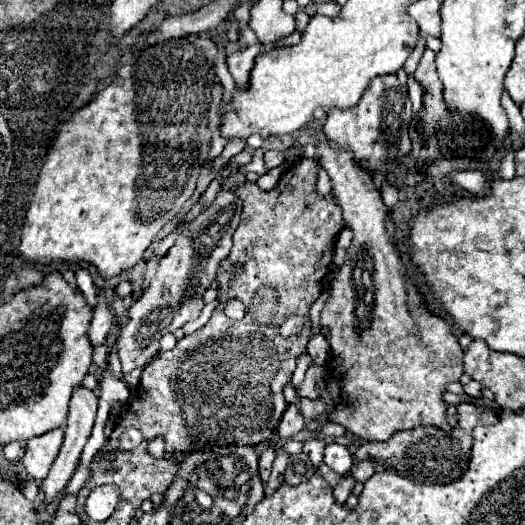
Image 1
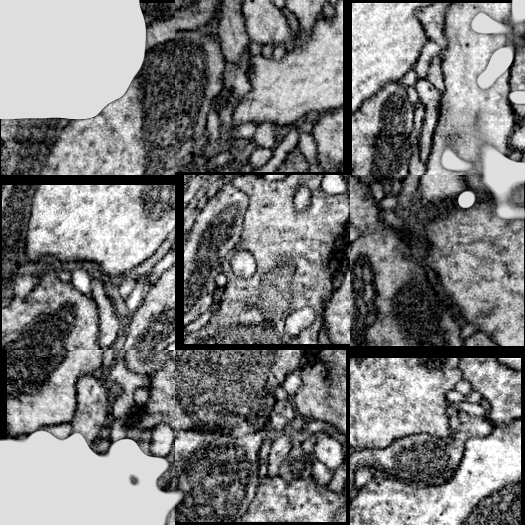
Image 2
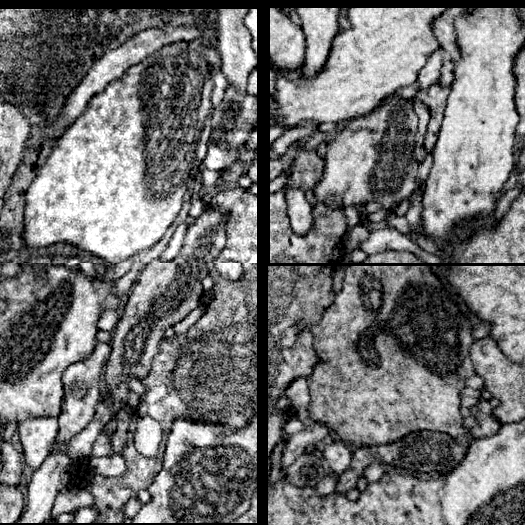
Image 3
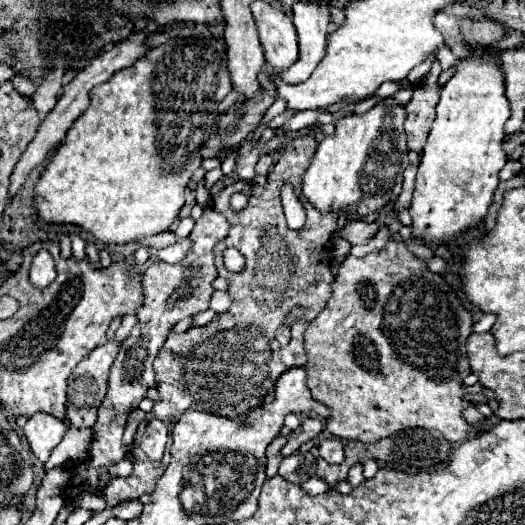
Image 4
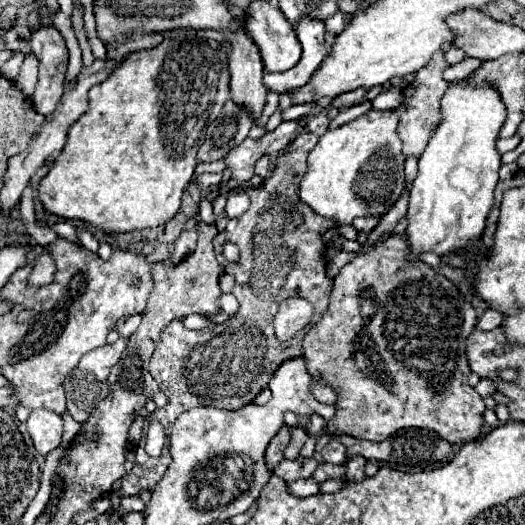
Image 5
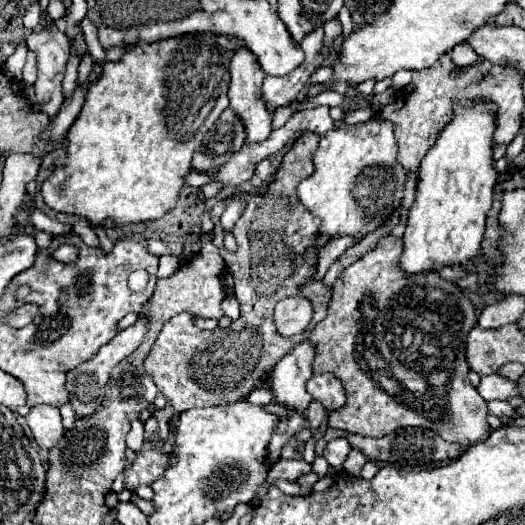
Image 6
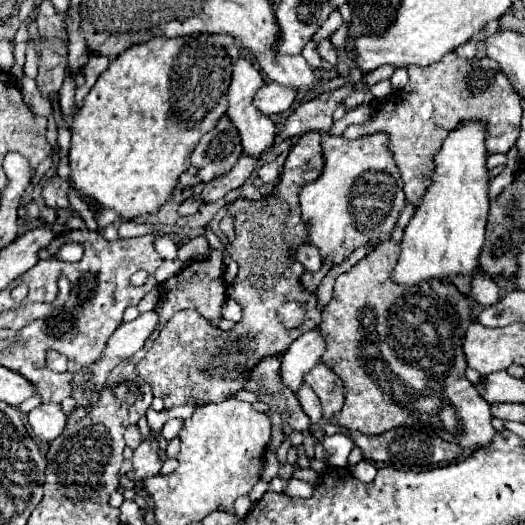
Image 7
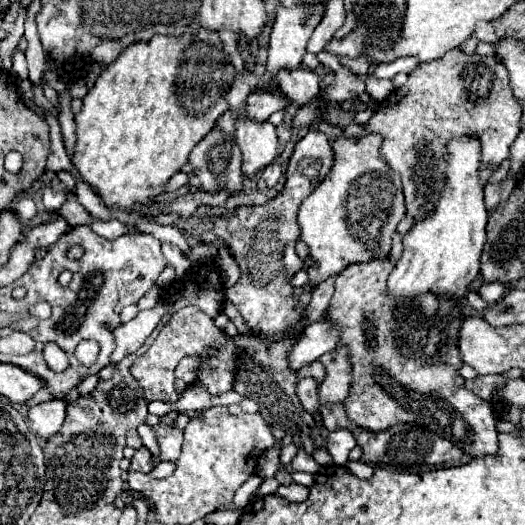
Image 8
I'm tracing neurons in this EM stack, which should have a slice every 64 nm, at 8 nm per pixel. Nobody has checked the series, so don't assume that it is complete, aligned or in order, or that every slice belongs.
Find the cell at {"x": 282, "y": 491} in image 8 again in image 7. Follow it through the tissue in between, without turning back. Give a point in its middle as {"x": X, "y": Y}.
{"x": 296, "y": 488}

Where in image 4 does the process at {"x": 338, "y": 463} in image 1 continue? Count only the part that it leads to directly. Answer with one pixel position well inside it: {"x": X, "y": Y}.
{"x": 332, "y": 450}

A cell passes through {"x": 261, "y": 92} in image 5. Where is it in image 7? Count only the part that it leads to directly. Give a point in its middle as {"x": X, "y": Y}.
{"x": 258, "y": 134}

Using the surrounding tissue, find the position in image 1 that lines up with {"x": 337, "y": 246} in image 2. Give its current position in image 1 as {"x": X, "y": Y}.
{"x": 329, "y": 252}

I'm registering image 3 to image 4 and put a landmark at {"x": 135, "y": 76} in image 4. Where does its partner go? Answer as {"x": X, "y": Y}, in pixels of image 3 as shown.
{"x": 129, "y": 84}

